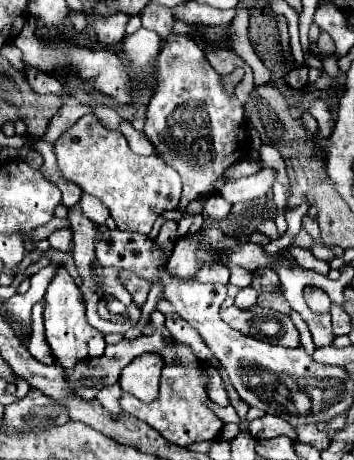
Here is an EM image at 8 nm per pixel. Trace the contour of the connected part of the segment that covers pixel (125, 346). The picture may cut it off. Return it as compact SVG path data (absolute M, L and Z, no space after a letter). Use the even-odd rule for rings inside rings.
M155 311L151 315L151 325L153 325L153 335L141 335L133 341L121 341L121 343L115 343L115 345L107 345L105 347L105 353L103 357L99 359L89 359L85 363L79 363L75 367L73 373L65 373L71 389L75 389L81 397L85 399L91 399L97 395L97 391L101 391L105 385L111 385L111 383L117 383L119 379L119 373L123 371L123 367L127 367L135 357L143 355L143 353L159 353L167 365L173 365L177 363L177 357L175 357L175 349L177 349L177 343L175 341L167 341L167 337L163 335L163 329L165 329L165 317L161 311Z

